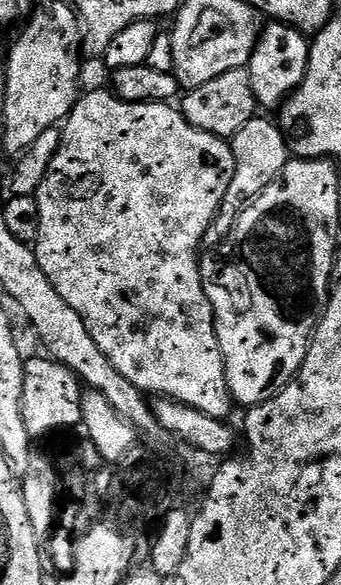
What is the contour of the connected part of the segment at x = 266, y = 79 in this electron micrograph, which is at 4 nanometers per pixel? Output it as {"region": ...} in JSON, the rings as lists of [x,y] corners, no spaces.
{"region":[[[269,21],[260,31],[254,52],[246,67],[246,80],[254,88],[257,107],[264,106],[268,112],[279,111],[288,97],[302,84],[310,60],[312,44],[309,35],[284,22]]]}

